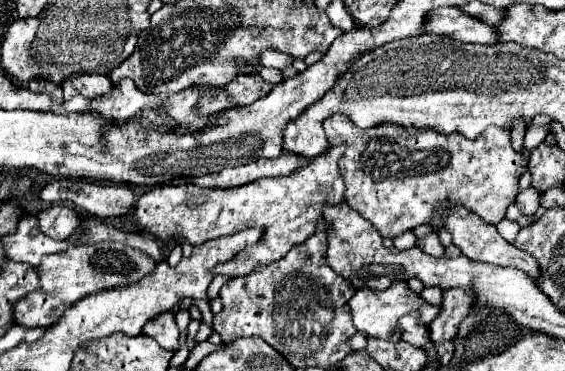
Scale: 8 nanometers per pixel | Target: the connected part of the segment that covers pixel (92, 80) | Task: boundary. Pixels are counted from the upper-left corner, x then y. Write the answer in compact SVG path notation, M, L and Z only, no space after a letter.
M78 74L78 78L66 78L66 82L62 82L62 90L66 100L76 94L82 94L86 98L96 98L110 94L112 82L108 76L100 74Z

